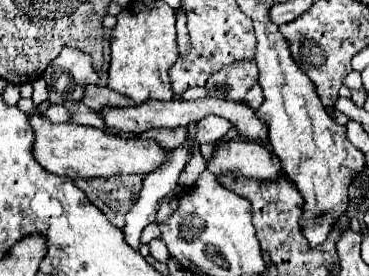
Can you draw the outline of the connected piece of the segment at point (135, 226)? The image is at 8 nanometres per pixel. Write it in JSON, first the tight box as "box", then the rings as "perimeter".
{"box":[123,143,189,249],"perimeter":[[[183,143],[181,147],[177,147],[173,151],[169,161],[161,169],[149,173],[143,179],[143,189],[141,189],[133,209],[125,215],[125,227],[123,227],[125,241],[133,249],[141,247],[141,241],[139,241],[141,231],[145,225],[155,221],[161,199],[167,193],[177,189],[177,179],[179,179],[179,173],[183,171],[183,167],[187,163],[187,155],[189,155],[189,147],[187,147],[187,143]]]}

